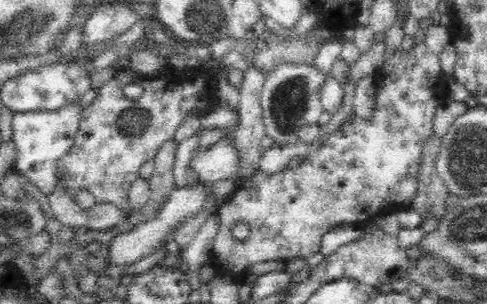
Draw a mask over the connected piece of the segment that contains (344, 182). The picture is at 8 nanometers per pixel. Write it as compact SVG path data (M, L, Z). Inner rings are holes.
M432 25L431 30L426 32L426 37L424 41L413 45L411 49L402 51L397 50L392 52L391 56L385 60L385 62L379 66L374 76L374 82L376 83L376 111L372 116L370 121L357 119L356 116L353 118L347 118L345 124L340 128L340 132L332 134L327 140L324 141L323 145L319 147L316 151L310 150L302 156L302 162L297 166L297 168L289 168L285 166L277 172L265 172L258 168L251 178L248 178L237 190L234 192L233 196L223 204L217 213L217 230L213 234L212 245L211 245L211 259L214 266L221 266L221 268L226 268L230 272L244 272L254 264L265 262L268 260L280 260L283 258L305 258L308 259L311 254L319 252L320 248L320 237L328 232L332 227L340 224L347 224L352 222L354 224L359 224L362 220L367 220L373 218L376 215L381 214L388 207L391 207L391 202L401 202L405 196L413 196L416 193L418 186L418 174L420 169L420 163L423 161L422 146L425 136L429 134L429 130L433 126L433 118L436 114L436 109L443 104L443 85L444 81L442 78L441 71L439 71L439 59L437 59L438 54L450 43L450 31L447 27L443 25ZM245 222L249 226L250 233L246 239L238 241L231 234L233 234L233 228L235 224Z

